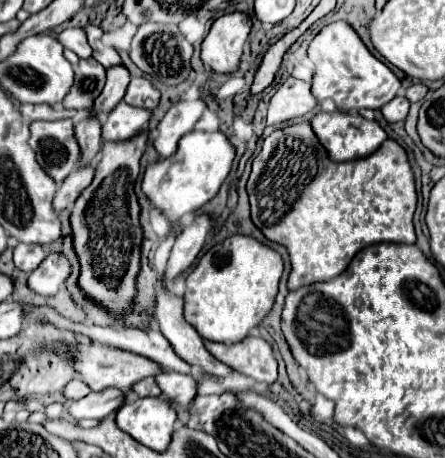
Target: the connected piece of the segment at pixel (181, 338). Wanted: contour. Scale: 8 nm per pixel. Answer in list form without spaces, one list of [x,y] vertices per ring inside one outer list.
[[[158,283],[158,295],[156,295],[156,309],[154,317],[160,325],[162,335],[170,341],[174,351],[190,365],[198,365],[204,373],[214,377],[226,377],[234,373],[234,369],[222,361],[218,361],[214,355],[210,355],[204,347],[204,339],[196,333],[192,325],[186,323],[182,315],[182,297],[174,297],[168,289],[164,289]]]

